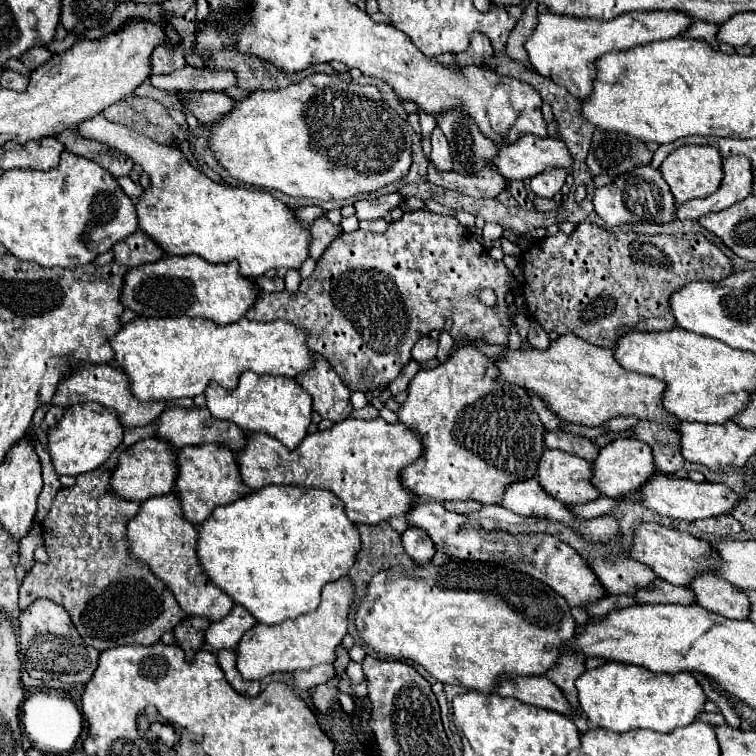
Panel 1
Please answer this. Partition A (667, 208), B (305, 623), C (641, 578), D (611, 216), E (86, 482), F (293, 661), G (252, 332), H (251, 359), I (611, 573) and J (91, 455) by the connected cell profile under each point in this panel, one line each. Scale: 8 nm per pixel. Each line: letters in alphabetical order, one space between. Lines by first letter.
A D
B F
C I
E
G H
J

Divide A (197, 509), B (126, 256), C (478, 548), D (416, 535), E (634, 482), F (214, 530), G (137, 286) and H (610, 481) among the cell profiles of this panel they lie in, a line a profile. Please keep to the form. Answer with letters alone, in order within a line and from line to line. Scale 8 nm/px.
A
B
C
D
E H
F
G

